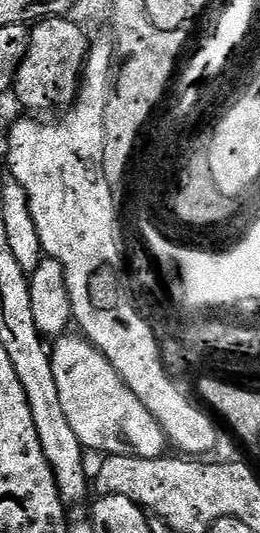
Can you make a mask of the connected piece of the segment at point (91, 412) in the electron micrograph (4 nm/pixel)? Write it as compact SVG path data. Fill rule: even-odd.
M63 334L53 341L50 361L56 387L60 389L60 406L83 448L106 456L156 458L167 455L166 432L160 422L152 418L148 406L128 390L124 378L120 378L112 362L108 362L95 344L81 334L70 335Z

